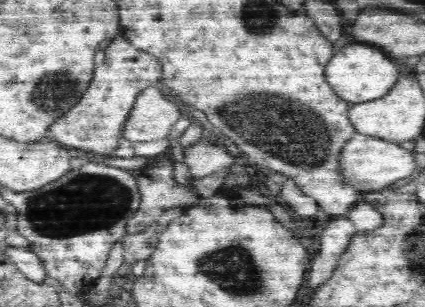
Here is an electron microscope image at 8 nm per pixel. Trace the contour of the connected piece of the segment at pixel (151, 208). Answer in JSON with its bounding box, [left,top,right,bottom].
[126,153,199,235]

